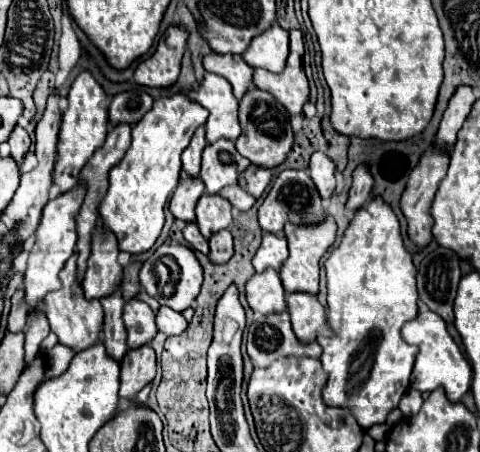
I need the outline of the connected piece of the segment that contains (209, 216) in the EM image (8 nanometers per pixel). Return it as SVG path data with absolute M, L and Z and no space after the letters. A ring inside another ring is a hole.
M201 195L197 203L197 223L205 239L221 229L227 229L233 223L231 203L219 195Z

